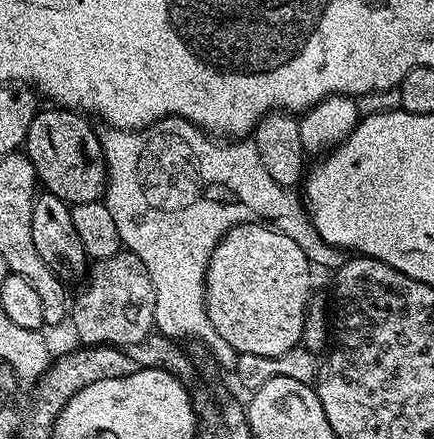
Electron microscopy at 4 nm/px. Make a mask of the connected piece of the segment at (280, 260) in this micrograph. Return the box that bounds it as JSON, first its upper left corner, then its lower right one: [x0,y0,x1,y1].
[206,222,312,356]

